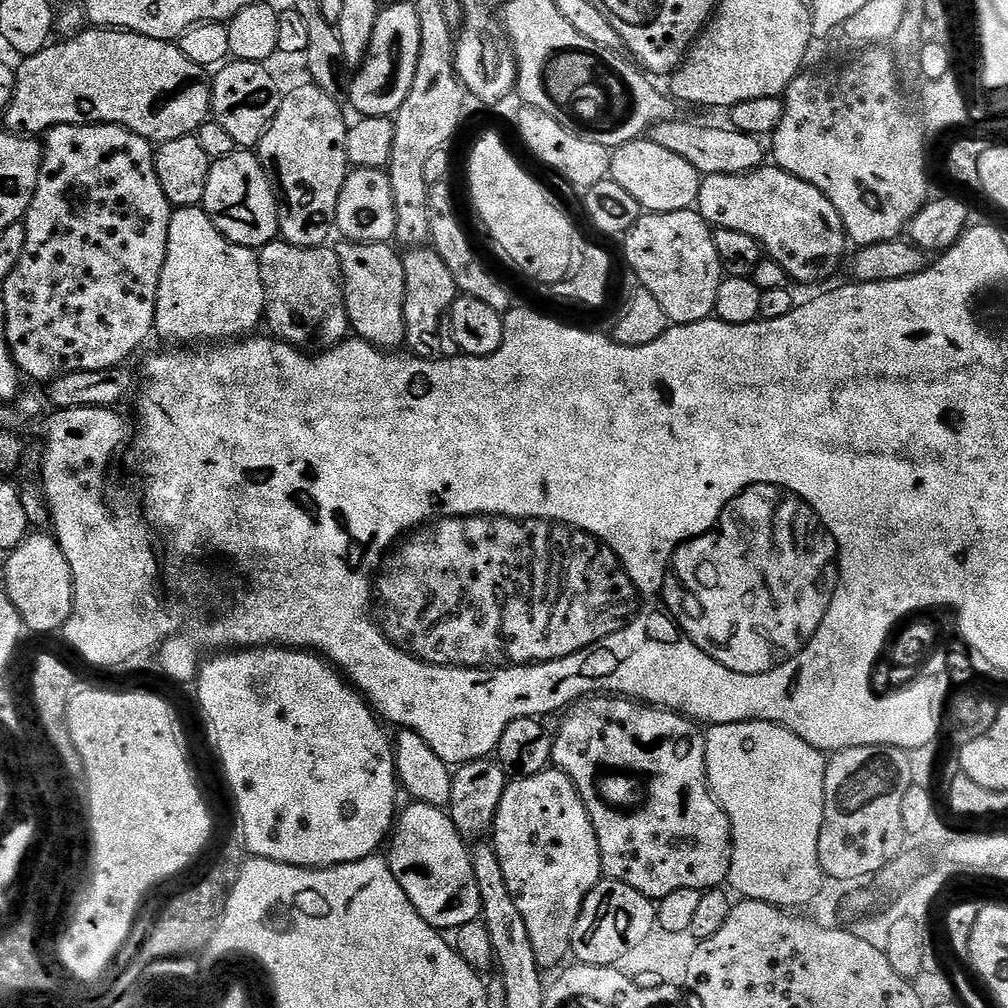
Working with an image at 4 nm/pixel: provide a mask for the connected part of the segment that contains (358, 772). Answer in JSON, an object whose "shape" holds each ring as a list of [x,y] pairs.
{"shape":[[[273,646],[224,650],[221,653],[221,656],[216,656],[213,660],[205,659],[201,663],[194,681],[196,700],[200,703],[200,712],[204,715],[213,738],[216,739],[216,752],[220,755],[220,764],[224,767],[225,778],[228,779],[227,791],[234,790],[240,797],[245,832],[252,851],[259,852],[260,859],[271,857],[273,862],[277,859],[291,860],[297,868],[337,868],[340,864],[358,862],[368,856],[377,855],[382,845],[389,839],[398,816],[398,807],[396,808],[398,781],[393,741],[384,733],[385,725],[378,719],[372,705],[351,683],[346,682],[345,677],[333,665],[311,650]]]}

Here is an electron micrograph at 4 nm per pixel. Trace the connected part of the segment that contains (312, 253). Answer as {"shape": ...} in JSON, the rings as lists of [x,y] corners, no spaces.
{"shape":[[[277,238],[259,249],[258,255],[267,331],[275,339],[312,354],[319,354],[342,343],[349,335],[350,325],[344,297],[342,262],[336,248],[303,248]]]}

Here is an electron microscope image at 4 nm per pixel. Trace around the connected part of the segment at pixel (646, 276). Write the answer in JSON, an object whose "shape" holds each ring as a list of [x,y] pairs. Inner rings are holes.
{"shape":[[[687,208],[677,212],[649,212],[641,215],[639,222],[624,233],[624,260],[636,275],[636,284],[650,290],[655,300],[666,310],[666,318],[676,326],[693,324],[709,319],[716,311],[718,286],[725,280],[724,264],[718,258],[718,246],[714,246],[714,229],[706,223],[699,211]]]}

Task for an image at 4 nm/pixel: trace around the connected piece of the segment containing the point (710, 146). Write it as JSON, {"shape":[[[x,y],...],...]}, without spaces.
{"shape":[[[673,118],[663,120],[661,124],[653,124],[646,133],[647,139],[658,142],[658,146],[662,146],[665,150],[671,150],[672,153],[678,154],[678,158],[683,158],[686,162],[690,162],[690,166],[694,166],[694,170],[698,170],[701,177],[713,176],[714,174],[742,174],[743,172],[752,172],[765,163],[764,152],[766,156],[766,148],[765,145],[764,148],[760,145],[762,143],[761,137],[739,132],[731,126],[725,126],[725,128],[707,128],[704,124],[695,124],[692,120],[680,119]]]}

